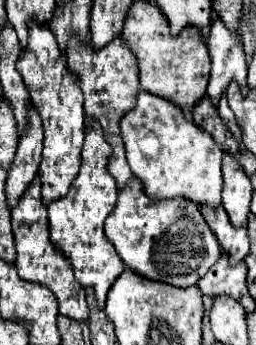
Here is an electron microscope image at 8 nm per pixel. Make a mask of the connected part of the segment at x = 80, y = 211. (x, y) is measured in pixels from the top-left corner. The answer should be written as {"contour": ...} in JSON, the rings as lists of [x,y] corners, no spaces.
{"contour":[[[86,118],[86,138],[82,146],[82,164],[80,170],[68,190],[66,196],[48,204],[48,218],[50,218],[50,238],[52,242],[70,258],[74,266],[76,280],[88,288],[92,286],[98,298],[98,306],[104,308],[106,294],[114,280],[124,272],[124,262],[118,258],[112,242],[104,234],[104,220],[112,212],[116,204],[118,186],[114,176],[108,172],[108,164],[112,158],[112,146],[106,142],[102,134],[102,126],[98,126],[96,118]]]}

